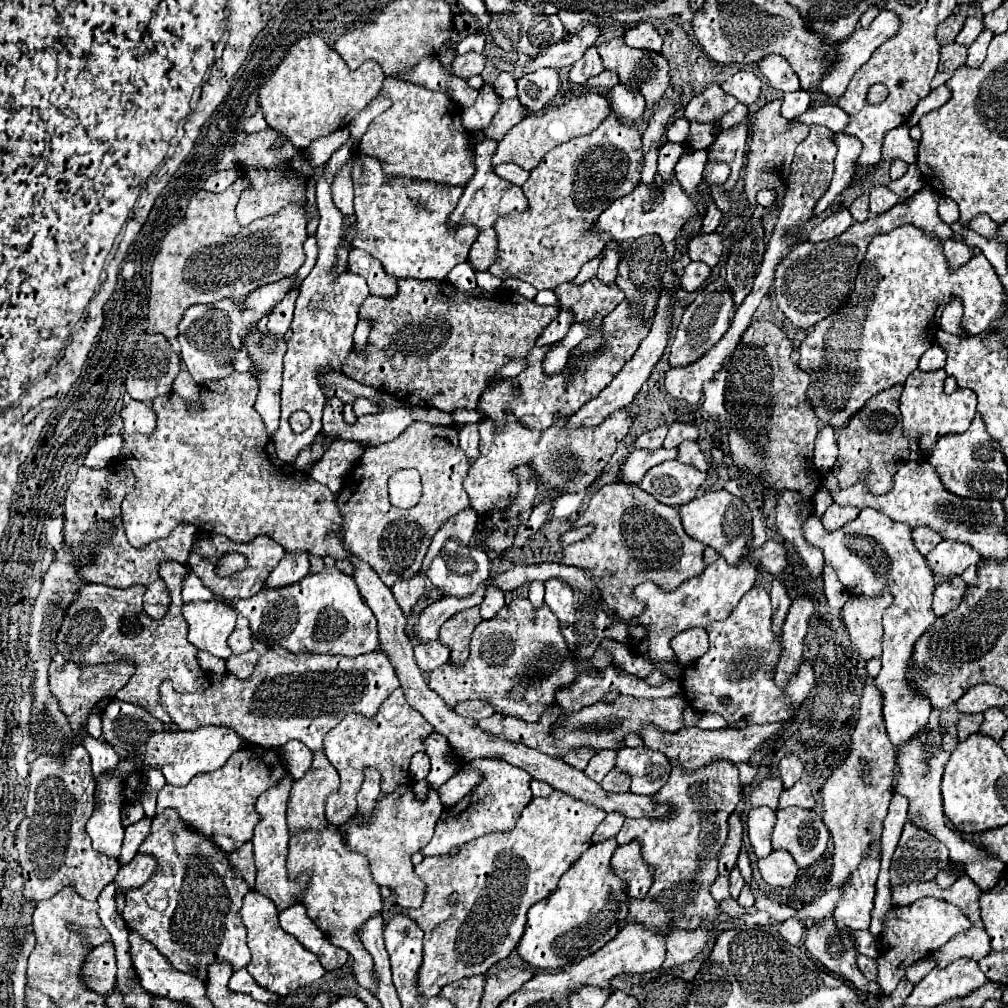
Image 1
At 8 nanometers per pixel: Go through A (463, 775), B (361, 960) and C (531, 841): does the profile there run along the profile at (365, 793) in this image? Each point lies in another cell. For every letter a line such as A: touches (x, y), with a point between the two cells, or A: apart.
A: touches (440, 799)
B: touches (359, 853)
C: touches (425, 890)

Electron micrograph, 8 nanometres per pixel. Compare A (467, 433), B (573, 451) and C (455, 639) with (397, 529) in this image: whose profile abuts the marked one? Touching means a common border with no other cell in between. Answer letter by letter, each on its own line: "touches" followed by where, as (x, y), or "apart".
A: touches (462, 449)
B: touches (464, 488)
C: apart

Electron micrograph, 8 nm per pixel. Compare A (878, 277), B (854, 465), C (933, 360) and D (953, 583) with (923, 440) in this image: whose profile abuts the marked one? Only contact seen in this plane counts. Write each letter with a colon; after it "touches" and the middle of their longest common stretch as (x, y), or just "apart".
A: touches (908, 375)
B: touches (902, 423)
C: touches (930, 371)
D: apart

